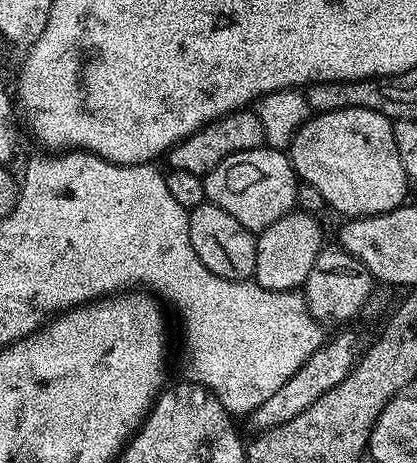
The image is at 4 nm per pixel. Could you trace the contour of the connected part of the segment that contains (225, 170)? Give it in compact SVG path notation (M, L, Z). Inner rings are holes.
M262 146L231 154L231 158L223 158L223 162L219 162L219 166L215 166L215 170L211 170L203 179L206 201L219 206L219 210L227 210L227 214L231 214L239 226L254 234L279 222L279 218L298 207L299 177L293 171L288 155L280 148Z

